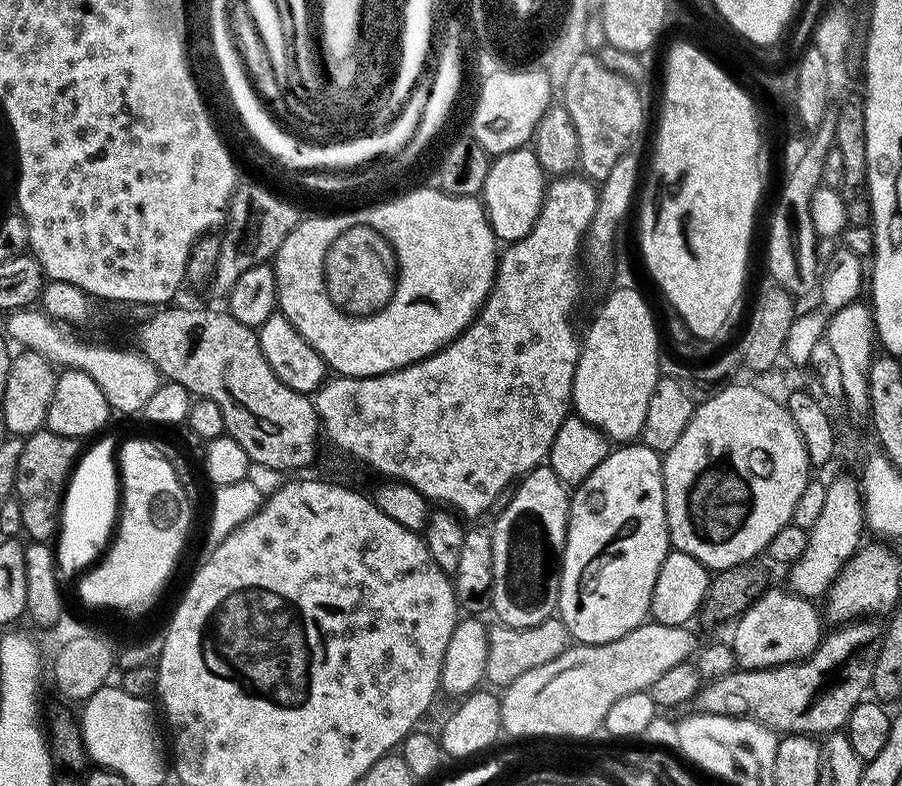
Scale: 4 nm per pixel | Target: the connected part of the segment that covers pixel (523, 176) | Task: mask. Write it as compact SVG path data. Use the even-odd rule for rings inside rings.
M531 147L515 148L489 163L482 203L497 241L521 240L526 238L526 234L530 234L542 210L545 187L546 173Z

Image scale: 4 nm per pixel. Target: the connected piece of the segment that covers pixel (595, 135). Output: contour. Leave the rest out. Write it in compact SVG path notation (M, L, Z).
M580 54L571 67L562 93L562 105L577 131L579 171L593 182L602 182L614 170L618 158L632 147L632 139L644 128L644 100L635 83L607 68L599 55Z

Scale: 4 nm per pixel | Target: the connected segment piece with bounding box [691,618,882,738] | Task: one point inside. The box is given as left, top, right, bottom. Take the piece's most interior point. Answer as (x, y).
(815, 695)

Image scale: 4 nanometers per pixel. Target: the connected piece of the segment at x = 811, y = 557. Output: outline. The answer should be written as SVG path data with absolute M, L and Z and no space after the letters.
M840 476L833 484L827 485L822 514L818 516L818 522L814 522L814 526L807 529L807 534L808 545L803 550L802 556L787 569L786 584L799 596L815 601L816 596L823 597L833 582L840 577L848 561L860 551L862 541L865 539L863 536L866 536L864 500L860 496L860 486L855 479L847 480L846 477Z

